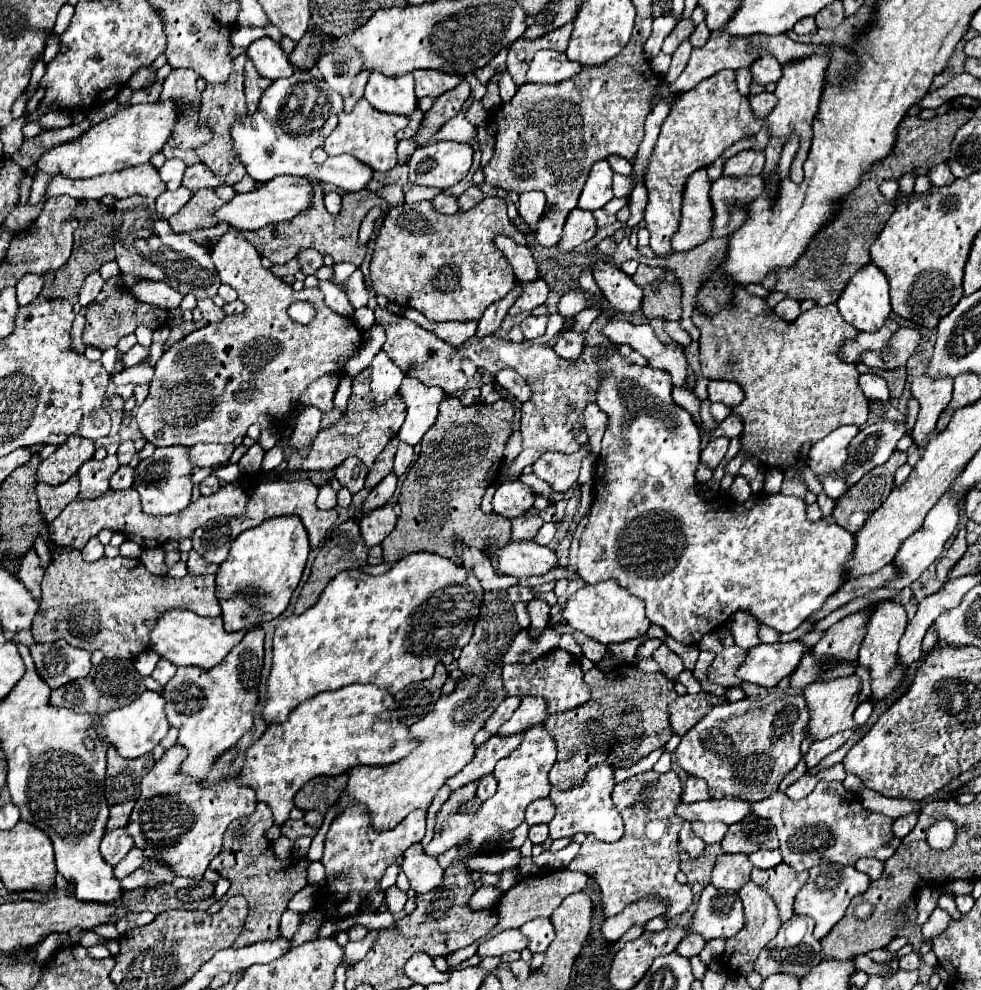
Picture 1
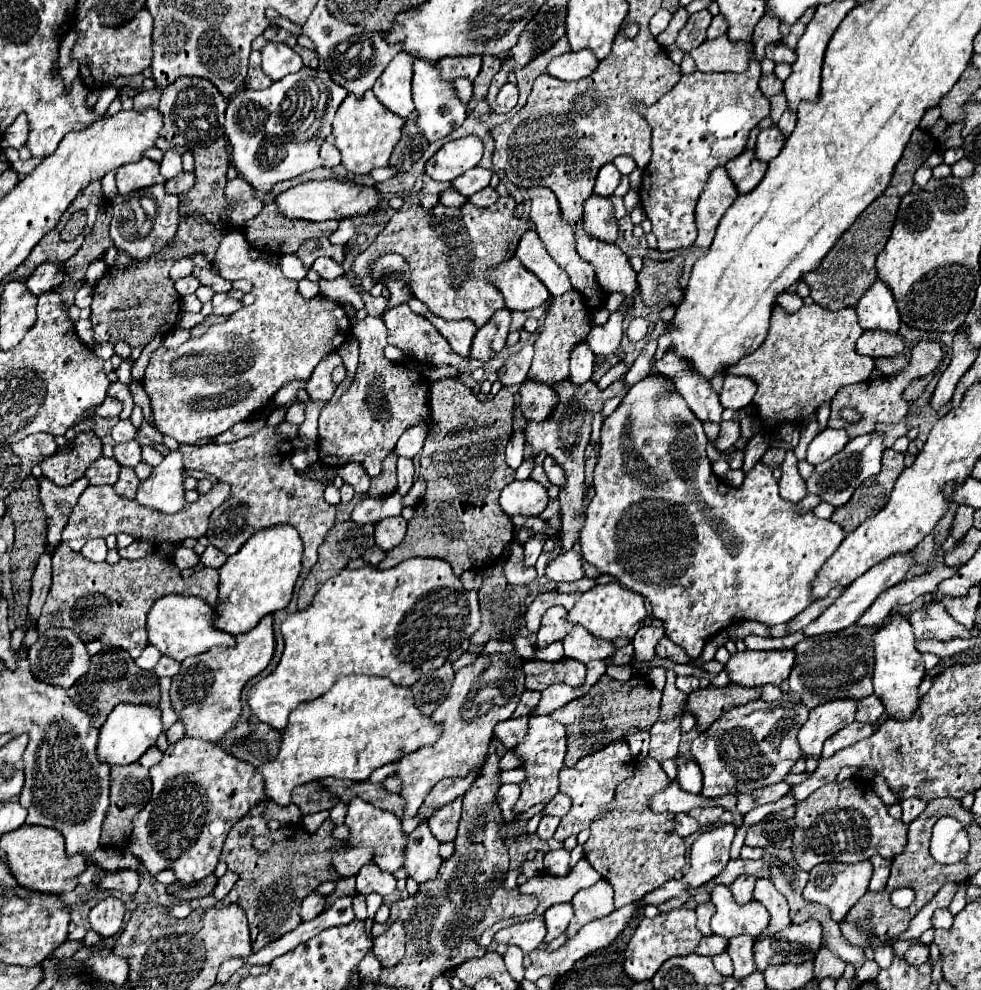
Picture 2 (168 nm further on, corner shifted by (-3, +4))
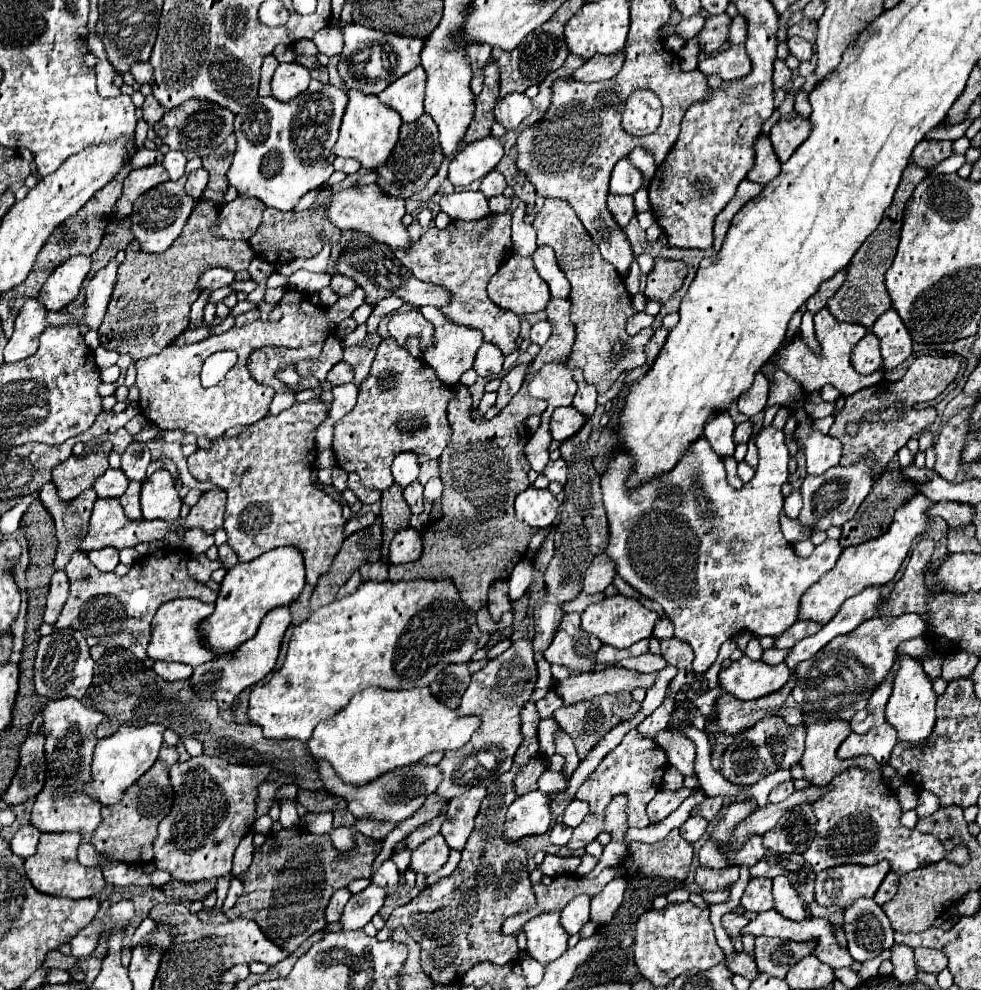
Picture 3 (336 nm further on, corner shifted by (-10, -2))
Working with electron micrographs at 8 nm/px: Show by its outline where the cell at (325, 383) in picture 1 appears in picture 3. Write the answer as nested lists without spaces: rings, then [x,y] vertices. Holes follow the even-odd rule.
[[[346,361],[336,363],[336,365],[328,371],[328,375],[326,375],[326,381],[328,381],[332,387],[350,383],[352,379],[354,379],[354,369],[352,369],[352,365],[346,363]]]

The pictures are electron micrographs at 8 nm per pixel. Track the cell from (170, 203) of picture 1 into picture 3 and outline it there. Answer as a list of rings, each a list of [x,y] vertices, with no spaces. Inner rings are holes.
[[[200,167],[198,171],[192,171],[192,173],[188,175],[188,181],[186,181],[186,193],[188,193],[194,201],[198,201],[198,199],[202,197],[204,189],[206,189],[206,183],[208,183],[208,171]]]

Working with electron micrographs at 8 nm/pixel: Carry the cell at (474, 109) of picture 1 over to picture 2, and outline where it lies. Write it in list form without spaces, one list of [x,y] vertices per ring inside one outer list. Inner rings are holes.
[[[415,59],[415,75],[413,75],[413,103],[417,111],[417,127],[421,129],[423,137],[431,143],[437,139],[443,139],[449,135],[453,129],[457,129],[465,117],[467,111],[459,97],[453,93],[453,87],[449,81],[443,81],[437,71],[437,63],[427,63],[423,59]]]

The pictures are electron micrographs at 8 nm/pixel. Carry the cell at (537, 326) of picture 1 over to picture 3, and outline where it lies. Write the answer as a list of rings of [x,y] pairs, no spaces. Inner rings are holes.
[[[540,321],[540,323],[532,325],[532,329],[530,329],[530,341],[532,343],[544,345],[548,337],[550,337],[550,323],[548,321]]]

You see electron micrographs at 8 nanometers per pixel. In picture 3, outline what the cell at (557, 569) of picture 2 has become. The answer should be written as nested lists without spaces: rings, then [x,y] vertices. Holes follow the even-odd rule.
[[[600,553],[592,565],[588,567],[584,579],[582,579],[582,587],[584,593],[602,593],[608,585],[612,585],[616,577],[616,567],[614,561],[608,559],[604,553]]]

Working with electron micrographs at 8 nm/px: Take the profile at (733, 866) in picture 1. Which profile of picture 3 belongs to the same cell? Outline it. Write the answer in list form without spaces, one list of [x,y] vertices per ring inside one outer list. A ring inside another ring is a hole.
[[[754,877],[750,879],[744,895],[742,895],[742,905],[748,911],[768,911],[774,909],[774,895],[772,895],[772,879],[766,877]]]

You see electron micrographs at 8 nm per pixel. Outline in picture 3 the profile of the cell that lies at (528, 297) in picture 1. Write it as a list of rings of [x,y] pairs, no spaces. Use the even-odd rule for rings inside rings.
[[[512,255],[498,269],[498,273],[490,279],[488,297],[502,309],[508,309],[508,311],[512,311],[516,315],[526,315],[526,313],[542,311],[548,305],[548,301],[550,301],[550,291],[548,291],[548,283],[538,275],[532,257]]]

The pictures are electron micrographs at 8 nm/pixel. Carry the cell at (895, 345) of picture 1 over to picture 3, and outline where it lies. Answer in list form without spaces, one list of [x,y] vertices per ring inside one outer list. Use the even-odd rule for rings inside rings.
[[[874,333],[862,337],[862,341],[852,349],[852,367],[860,375],[870,375],[882,365],[880,339]]]

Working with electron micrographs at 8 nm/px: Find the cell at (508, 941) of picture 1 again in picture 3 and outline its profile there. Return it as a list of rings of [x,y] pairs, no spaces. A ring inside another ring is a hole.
[[[560,911],[530,919],[530,923],[524,925],[524,933],[528,937],[526,951],[542,965],[552,963],[568,949],[570,935],[566,935],[566,929],[560,923]]]

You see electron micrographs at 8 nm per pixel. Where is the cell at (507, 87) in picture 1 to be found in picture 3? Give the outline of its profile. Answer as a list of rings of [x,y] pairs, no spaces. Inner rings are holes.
[[[508,93],[504,99],[498,101],[494,109],[496,121],[508,131],[516,129],[530,113],[532,113],[532,101],[524,93]]]

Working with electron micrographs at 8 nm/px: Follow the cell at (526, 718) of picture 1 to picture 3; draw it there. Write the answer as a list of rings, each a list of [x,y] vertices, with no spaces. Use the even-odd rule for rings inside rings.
[[[608,667],[594,673],[572,675],[558,683],[558,693],[564,699],[564,705],[572,705],[584,699],[600,697],[606,693],[634,691],[636,687],[650,689],[656,681],[656,673],[640,673],[624,667]]]

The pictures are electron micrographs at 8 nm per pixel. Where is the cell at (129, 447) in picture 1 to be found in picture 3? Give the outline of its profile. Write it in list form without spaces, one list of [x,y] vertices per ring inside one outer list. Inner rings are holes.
[[[132,443],[128,449],[122,453],[122,471],[130,481],[144,481],[146,479],[146,469],[150,465],[150,449],[146,443]]]

